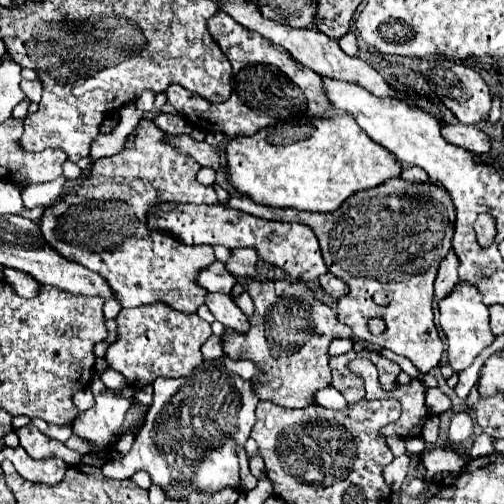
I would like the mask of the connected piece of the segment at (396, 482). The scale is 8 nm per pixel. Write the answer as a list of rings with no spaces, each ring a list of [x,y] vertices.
[[[400,455],[394,457],[394,461],[384,469],[384,479],[390,485],[392,491],[398,491],[408,475],[408,465],[410,465],[410,457],[408,455]]]

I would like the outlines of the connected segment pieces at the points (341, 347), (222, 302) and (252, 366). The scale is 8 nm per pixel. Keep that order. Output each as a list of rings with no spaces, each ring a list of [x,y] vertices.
[[[338,339],[338,341],[334,341],[334,343],[328,347],[330,359],[332,359],[332,357],[338,357],[338,355],[344,355],[344,353],[348,353],[348,351],[352,351],[352,345],[354,345],[352,339]]]
[[[208,293],[206,299],[208,309],[220,321],[224,327],[232,327],[234,331],[246,331],[248,329],[248,319],[246,315],[238,309],[238,305],[232,301],[230,295],[224,293]]]
[[[226,357],[226,359],[224,359],[224,365],[226,365],[230,371],[240,373],[242,379],[252,379],[252,377],[260,375],[260,369],[258,369],[256,363],[252,363],[252,361],[232,361],[232,359]]]

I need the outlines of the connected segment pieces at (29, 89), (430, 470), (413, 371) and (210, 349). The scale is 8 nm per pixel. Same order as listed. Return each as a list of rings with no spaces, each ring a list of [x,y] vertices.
[[[36,79],[36,81],[22,81],[22,91],[26,93],[26,97],[34,103],[40,101],[40,95],[42,95],[42,83]]]
[[[432,449],[432,451],[422,451],[420,453],[420,459],[424,463],[424,469],[426,469],[426,481],[430,483],[434,479],[436,473],[460,473],[462,467],[466,465],[466,459],[454,451],[454,449]]]
[[[386,349],[382,351],[382,355],[384,355],[384,357],[388,357],[390,361],[394,361],[394,363],[398,363],[398,365],[400,365],[400,369],[402,369],[402,371],[406,371],[410,377],[416,377],[416,379],[420,377],[418,369],[412,365],[412,361],[410,361],[410,359],[400,357],[400,355],[396,355],[396,353],[392,353],[392,351],[386,351]]]
[[[212,335],[204,345],[202,345],[202,353],[206,359],[220,359],[222,357],[222,339]]]

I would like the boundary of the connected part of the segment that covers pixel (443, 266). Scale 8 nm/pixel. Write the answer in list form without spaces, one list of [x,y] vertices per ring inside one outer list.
[[[450,249],[450,253],[442,259],[438,267],[438,275],[434,281],[434,299],[436,301],[444,299],[452,291],[456,281],[458,281],[458,259],[456,253]]]

